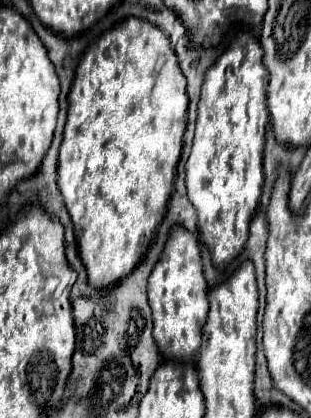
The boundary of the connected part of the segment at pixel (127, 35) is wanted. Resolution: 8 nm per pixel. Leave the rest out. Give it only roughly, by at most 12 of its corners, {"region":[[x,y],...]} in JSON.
{"region":[[163,30],[107,32],[69,92],[57,182],[93,288],[173,194],[185,76]]}

